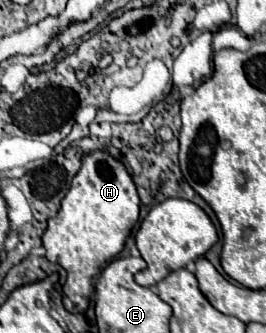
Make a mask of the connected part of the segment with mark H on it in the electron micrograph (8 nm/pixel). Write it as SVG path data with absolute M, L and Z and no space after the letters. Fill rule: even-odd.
M103 150L87 154L67 196L61 202L59 214L49 220L49 226L43 234L47 260L57 260L57 264L67 272L67 282L63 286L63 304L67 312L77 314L87 310L95 276L101 272L103 264L123 250L125 240L137 220L139 196L125 166Z

